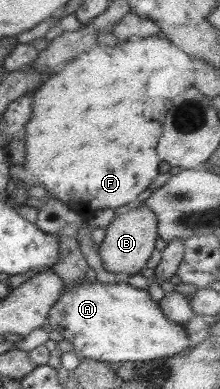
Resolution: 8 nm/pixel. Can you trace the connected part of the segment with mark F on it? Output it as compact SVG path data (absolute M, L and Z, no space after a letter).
M162 35L132 36L114 47L95 43L67 62L59 72L50 75L34 91L30 107L32 119L26 122L20 134L24 137L27 153L26 174L36 179L46 194L78 215L87 216L97 209L114 210L135 201L138 193L146 191L150 179L158 175L160 161L156 159L154 147L162 133L160 117L168 109L164 105L193 84L192 61Z

